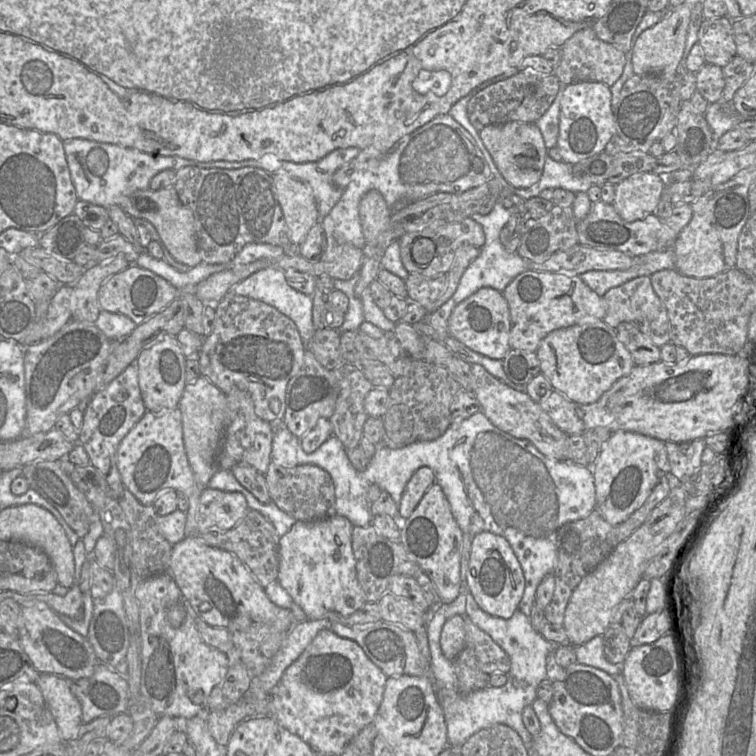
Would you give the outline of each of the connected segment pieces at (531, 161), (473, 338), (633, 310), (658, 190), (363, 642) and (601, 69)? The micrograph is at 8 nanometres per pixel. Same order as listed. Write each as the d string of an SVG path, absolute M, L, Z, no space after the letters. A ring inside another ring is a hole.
M508 122L488 125L480 130L480 136L499 171L512 186L530 188L539 182L548 149L535 123Z
M483 287L457 304L448 319L448 332L470 350L501 361L511 349L510 310L503 292Z
M640 276L626 283L609 289L603 296L606 303L606 314L602 319L615 329L621 322L634 324L657 346L670 342L670 322L665 306L654 292L650 277Z
M654 173L632 175L615 185L612 206L626 222L644 219L654 215L665 186L661 176Z
M378 621L367 625L347 626L335 622L331 624L330 630L339 637L357 642L368 658L387 677L401 675L423 676L429 674L430 662L422 655L415 633L400 625Z
M593 29L579 30L562 46L562 58L554 69L562 85L578 82L600 82L611 87L621 76L626 62L626 53L614 45L600 40Z

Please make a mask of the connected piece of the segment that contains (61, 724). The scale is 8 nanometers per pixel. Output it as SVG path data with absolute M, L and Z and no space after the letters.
M42 673L35 684L57 724L63 742L74 739L82 722L82 708L71 692L68 680L53 674Z

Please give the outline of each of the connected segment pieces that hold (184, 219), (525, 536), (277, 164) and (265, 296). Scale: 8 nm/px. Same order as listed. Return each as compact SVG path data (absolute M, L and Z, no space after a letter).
M173 187L156 191L150 188L137 190L123 199L120 207L133 219L143 219L150 222L159 234L163 247L176 261L190 268L202 262L197 248L193 214L179 200Z
M482 411L461 422L453 422L447 431L434 441L416 442L400 449L376 446L376 452L368 461L366 469L358 471L351 464L346 449L336 436L331 435L315 451L306 453L301 447L300 438L280 424L273 431L271 462L285 468L312 464L324 469L333 480L336 514L346 517L357 527L371 524L373 515L370 512L367 495L372 485L376 484L387 491L399 507L411 476L420 467L429 467L434 472L435 482L444 491L452 514L464 534L476 535L486 531L500 535L509 542L525 577L525 591L519 610L530 616L538 585L546 575L554 572L557 565L556 531L565 523L586 518L596 507L592 465L581 466L570 461L548 458L528 440L517 439L497 428Z
M356 147L335 149L320 160L295 163L268 154L268 162L263 169L272 174L284 171L303 180L312 189L320 219L323 219L340 200L343 190L333 184L332 177L344 164L356 158L361 149Z
M278 267L260 269L232 286L231 292L268 304L290 318L296 325L306 346L316 331L312 321L312 296L293 289L287 283L284 271Z

